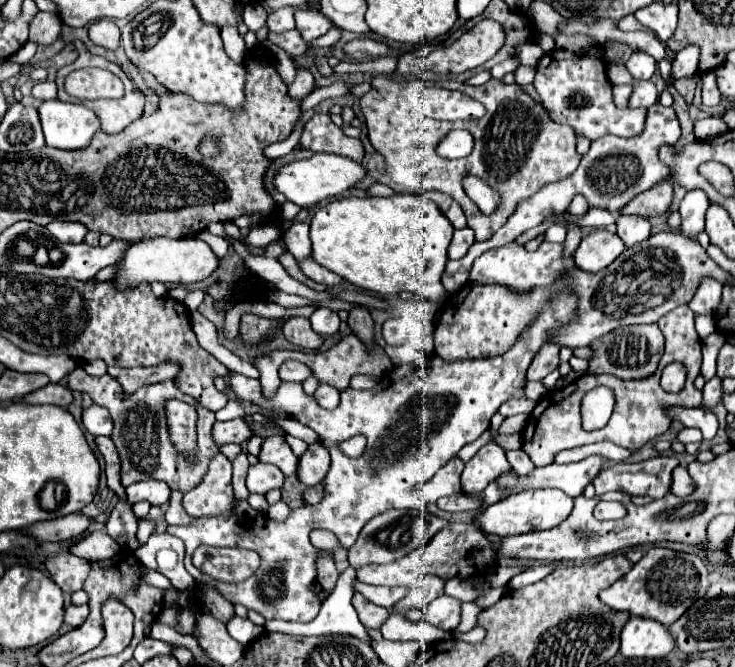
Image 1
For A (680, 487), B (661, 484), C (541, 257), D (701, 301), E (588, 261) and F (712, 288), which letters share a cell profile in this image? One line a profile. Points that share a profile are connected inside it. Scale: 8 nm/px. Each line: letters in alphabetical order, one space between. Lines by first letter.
A
B
C
D F
E

